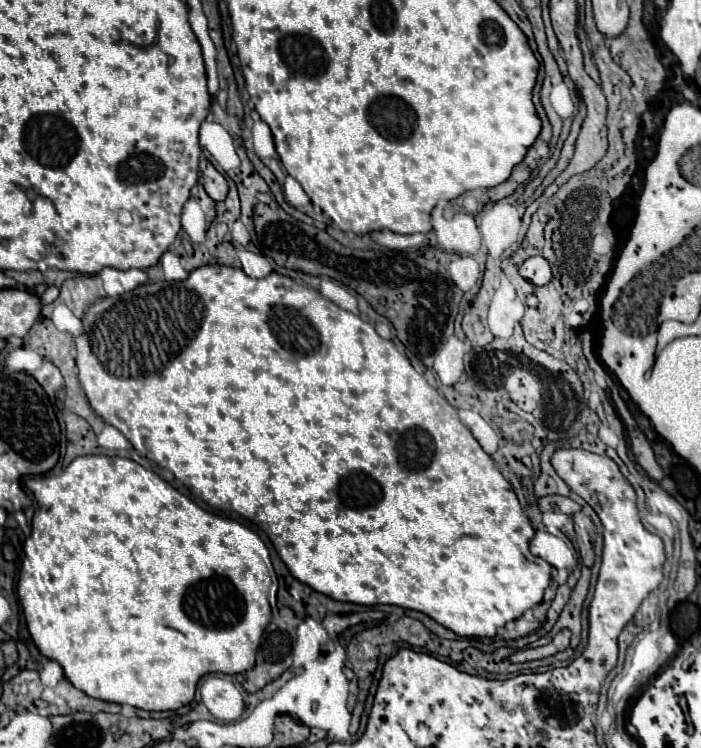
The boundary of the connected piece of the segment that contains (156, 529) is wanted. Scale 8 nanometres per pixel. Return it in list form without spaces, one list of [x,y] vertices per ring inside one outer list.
[[[79,456],[59,476],[49,474],[31,477],[25,482],[35,494],[39,512],[31,522],[31,536],[23,544],[24,559],[17,584],[19,602],[27,620],[29,634],[43,656],[61,664],[65,678],[81,688],[91,698],[105,702],[129,704],[143,710],[177,710],[195,698],[195,688],[201,676],[211,672],[241,674],[253,668],[263,634],[271,620],[271,609],[277,607],[278,578],[273,568],[269,550],[264,542],[249,528],[229,518],[209,514],[193,500],[177,492],[171,484],[155,472],[145,470],[129,458],[111,456]]]

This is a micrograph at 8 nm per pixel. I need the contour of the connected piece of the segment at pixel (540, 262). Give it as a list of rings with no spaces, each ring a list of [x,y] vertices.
[[[531,256],[521,264],[519,274],[535,286],[545,286],[551,280],[551,266],[543,256]]]

